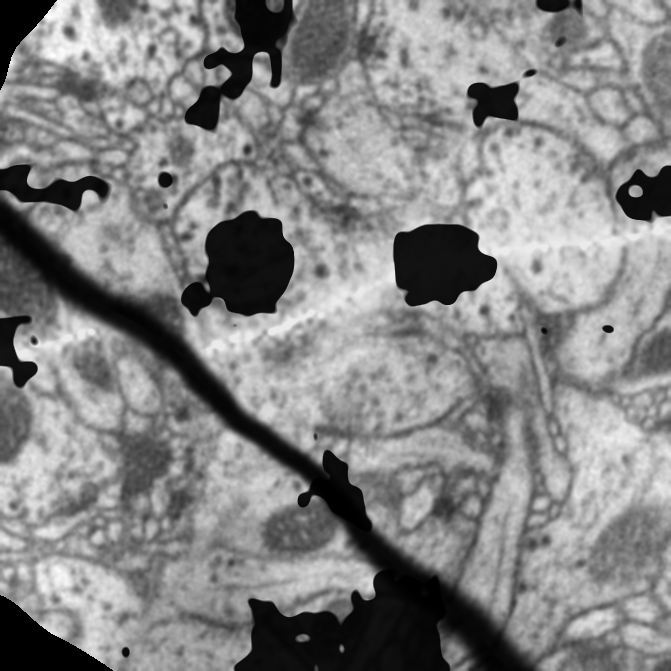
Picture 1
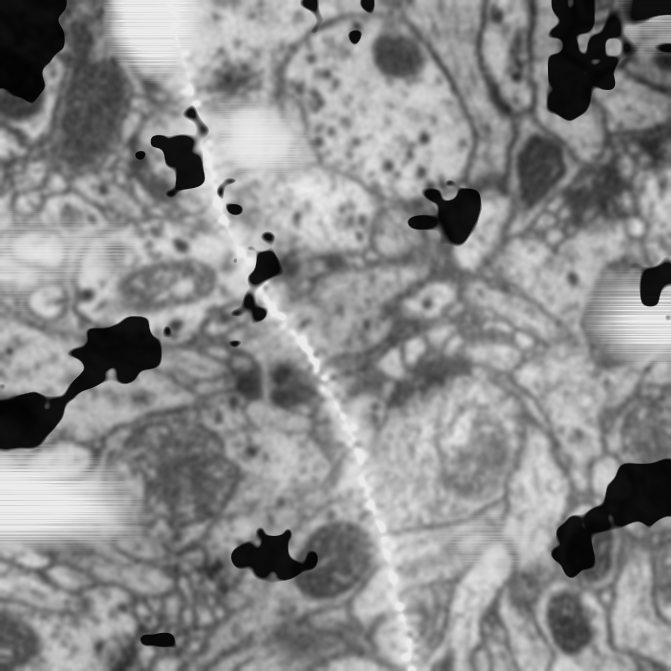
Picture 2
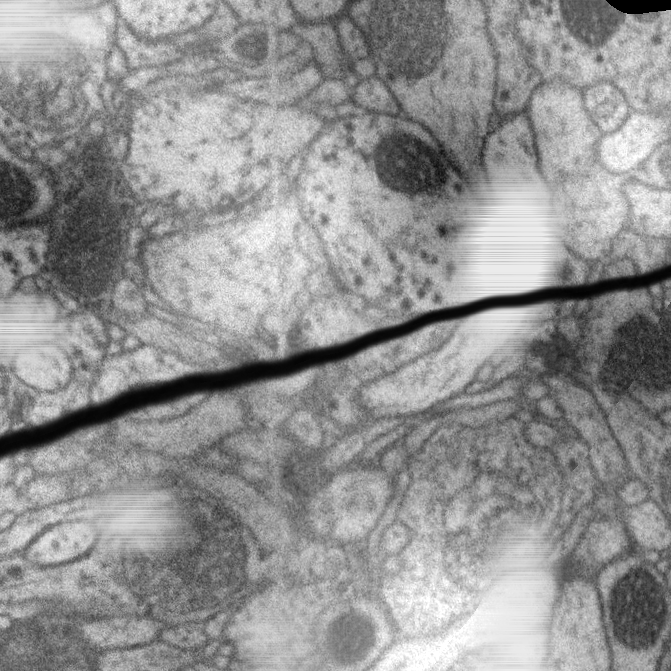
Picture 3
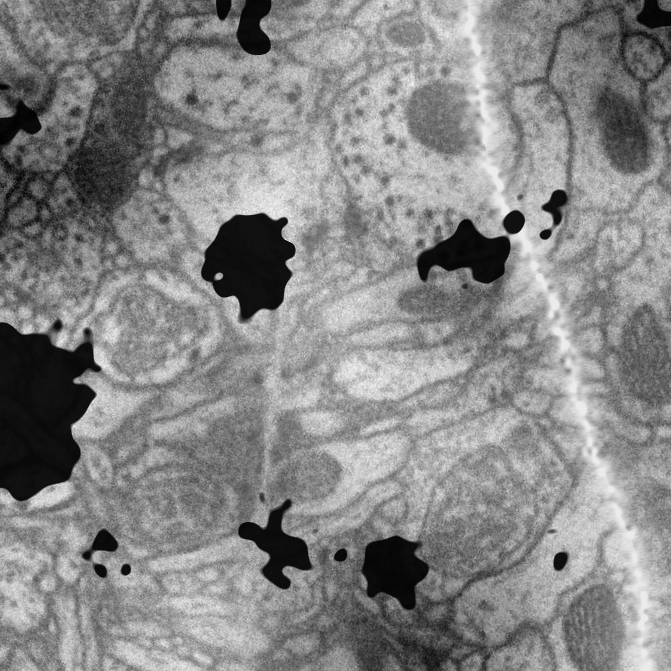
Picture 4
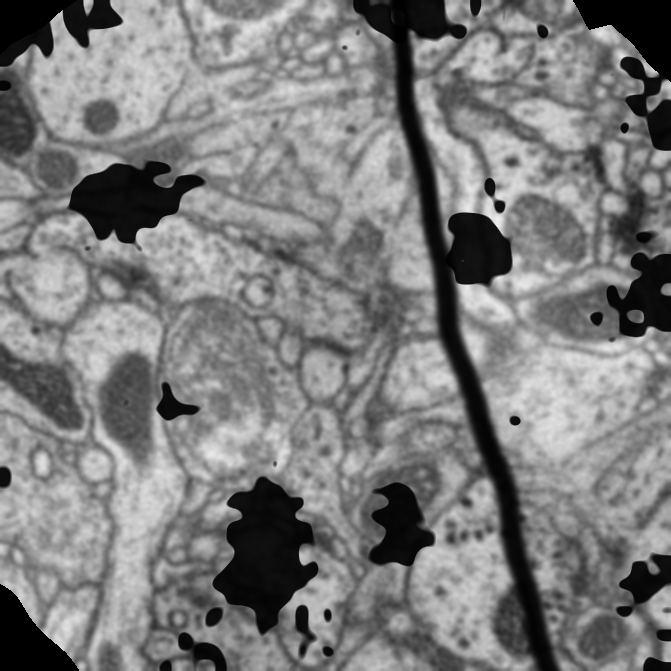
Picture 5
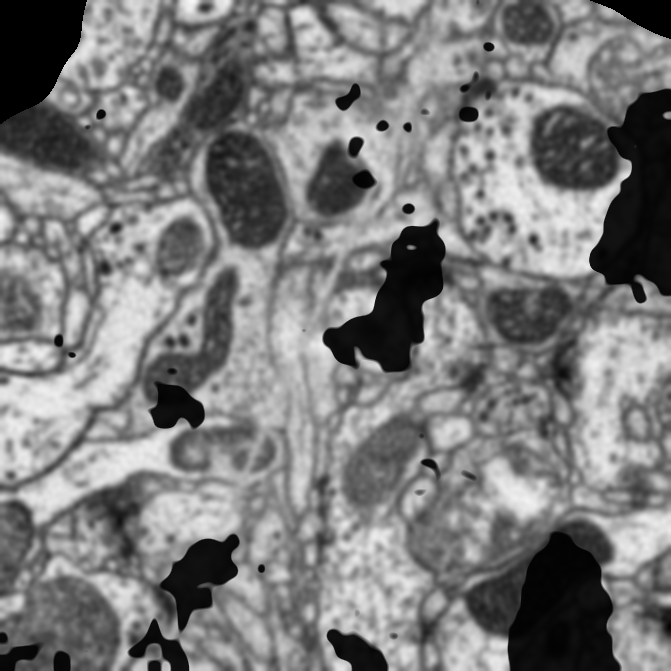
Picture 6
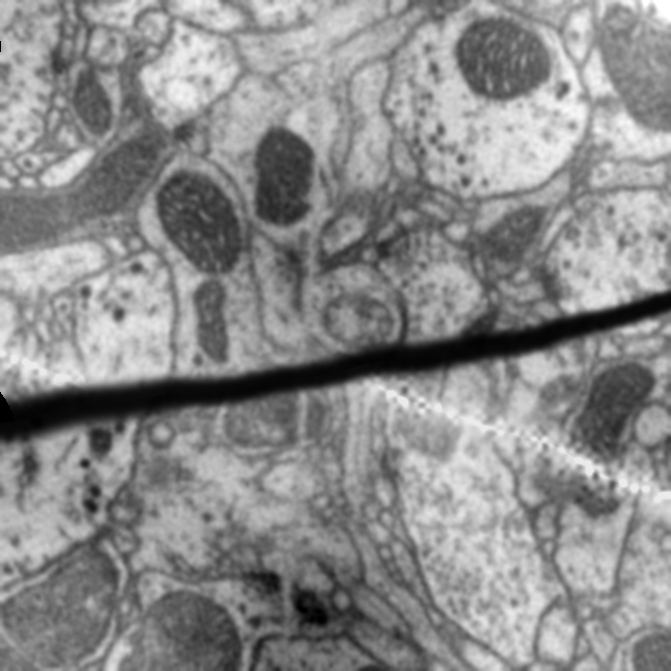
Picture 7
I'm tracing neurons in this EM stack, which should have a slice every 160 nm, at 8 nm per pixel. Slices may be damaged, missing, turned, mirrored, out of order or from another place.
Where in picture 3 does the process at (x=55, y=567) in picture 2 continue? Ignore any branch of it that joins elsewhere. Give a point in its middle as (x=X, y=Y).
(x=164, y=661)

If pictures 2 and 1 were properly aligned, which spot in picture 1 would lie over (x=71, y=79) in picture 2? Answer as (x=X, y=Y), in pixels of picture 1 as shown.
(x=303, y=16)

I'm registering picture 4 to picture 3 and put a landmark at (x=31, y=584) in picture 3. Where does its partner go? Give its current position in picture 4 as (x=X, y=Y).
(x=14, y=515)

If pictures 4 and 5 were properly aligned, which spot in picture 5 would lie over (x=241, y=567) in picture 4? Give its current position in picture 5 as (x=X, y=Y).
(x=333, y=160)

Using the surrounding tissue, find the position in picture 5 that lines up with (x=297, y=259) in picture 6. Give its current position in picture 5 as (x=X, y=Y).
(x=481, y=332)

